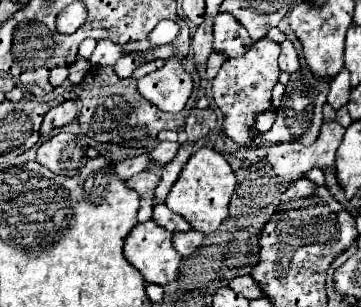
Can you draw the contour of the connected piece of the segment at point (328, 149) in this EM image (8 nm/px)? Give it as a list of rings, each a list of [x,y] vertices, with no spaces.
[[[322,125],[320,137],[310,147],[304,147],[300,143],[278,143],[268,147],[270,151],[270,163],[274,163],[274,169],[294,171],[296,175],[304,177],[312,167],[332,167],[334,169],[334,157],[336,149],[344,137],[344,131],[334,131],[334,127]]]

